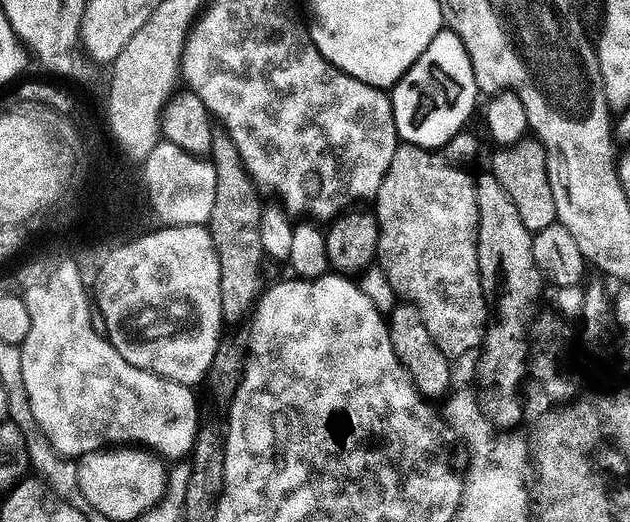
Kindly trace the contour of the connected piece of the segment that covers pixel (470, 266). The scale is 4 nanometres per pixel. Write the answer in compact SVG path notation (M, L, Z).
M470 133L459 135L449 145L442 147L440 151L422 151L419 147L400 146L399 151L393 157L393 165L389 165L389 173L379 190L379 196L374 200L373 210L375 218L379 221L379 253L378 266L385 273L389 285L393 285L396 296L400 300L411 303L421 313L425 321L425 329L435 338L436 345L452 360L458 361L466 351L478 352L482 348L483 340L487 338L489 312L487 310L487 298L483 296L483 282L479 276L479 214L477 213L477 189L475 188L475 175L467 172L470 165L479 155L479 143Z

